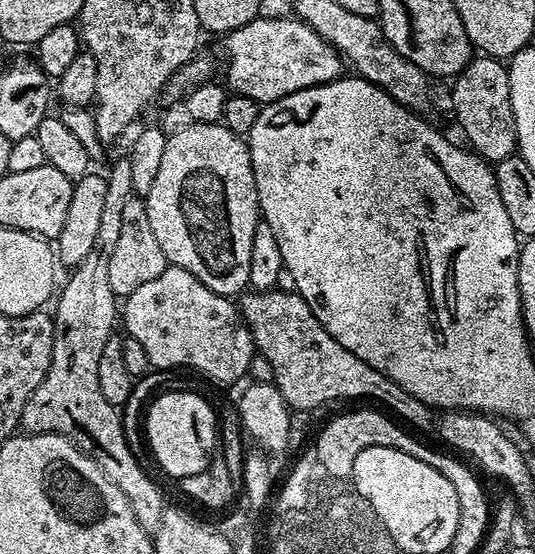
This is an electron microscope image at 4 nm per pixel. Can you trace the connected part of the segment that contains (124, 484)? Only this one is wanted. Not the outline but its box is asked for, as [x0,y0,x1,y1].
[20,158,166,534]

